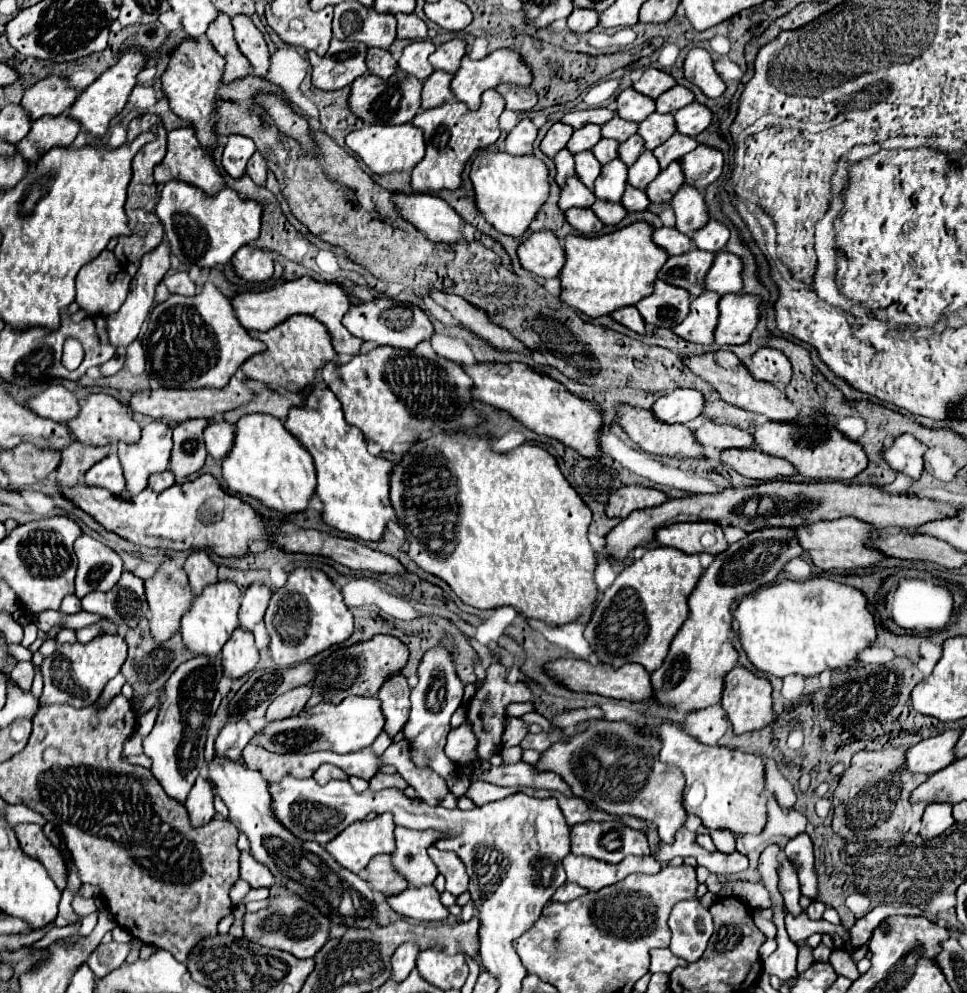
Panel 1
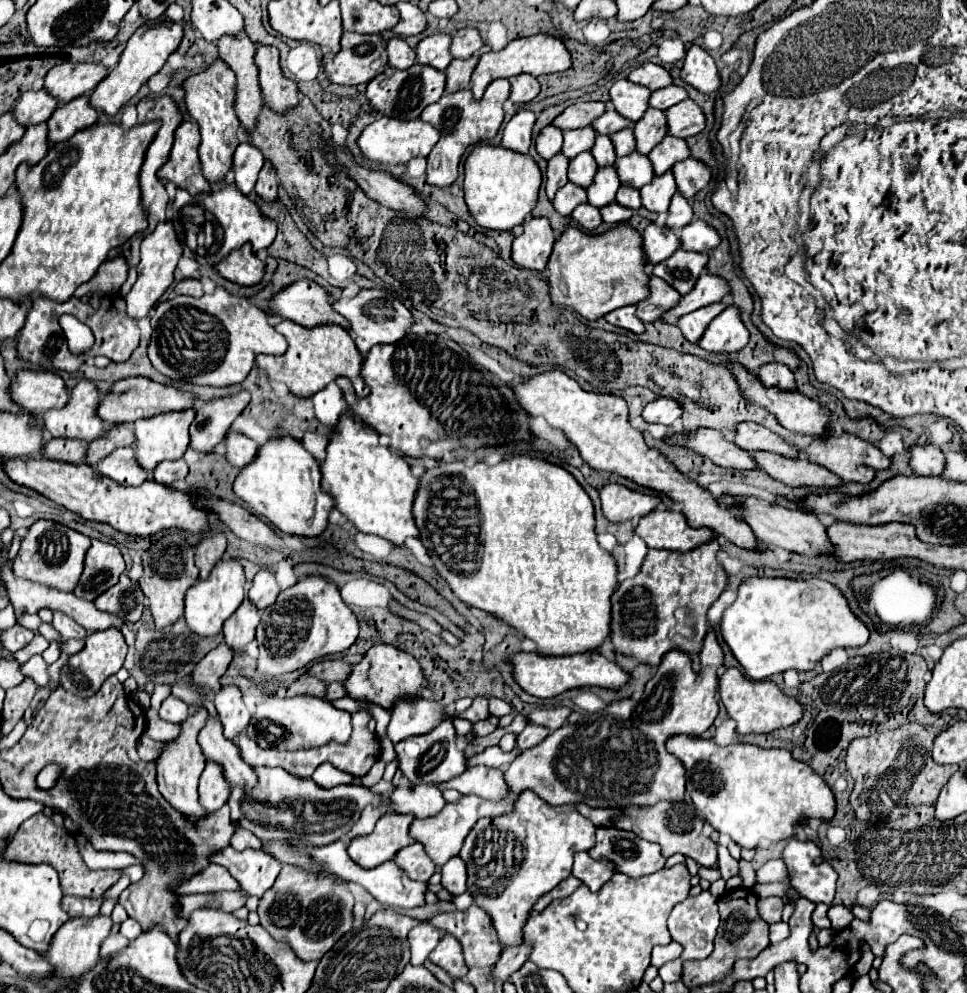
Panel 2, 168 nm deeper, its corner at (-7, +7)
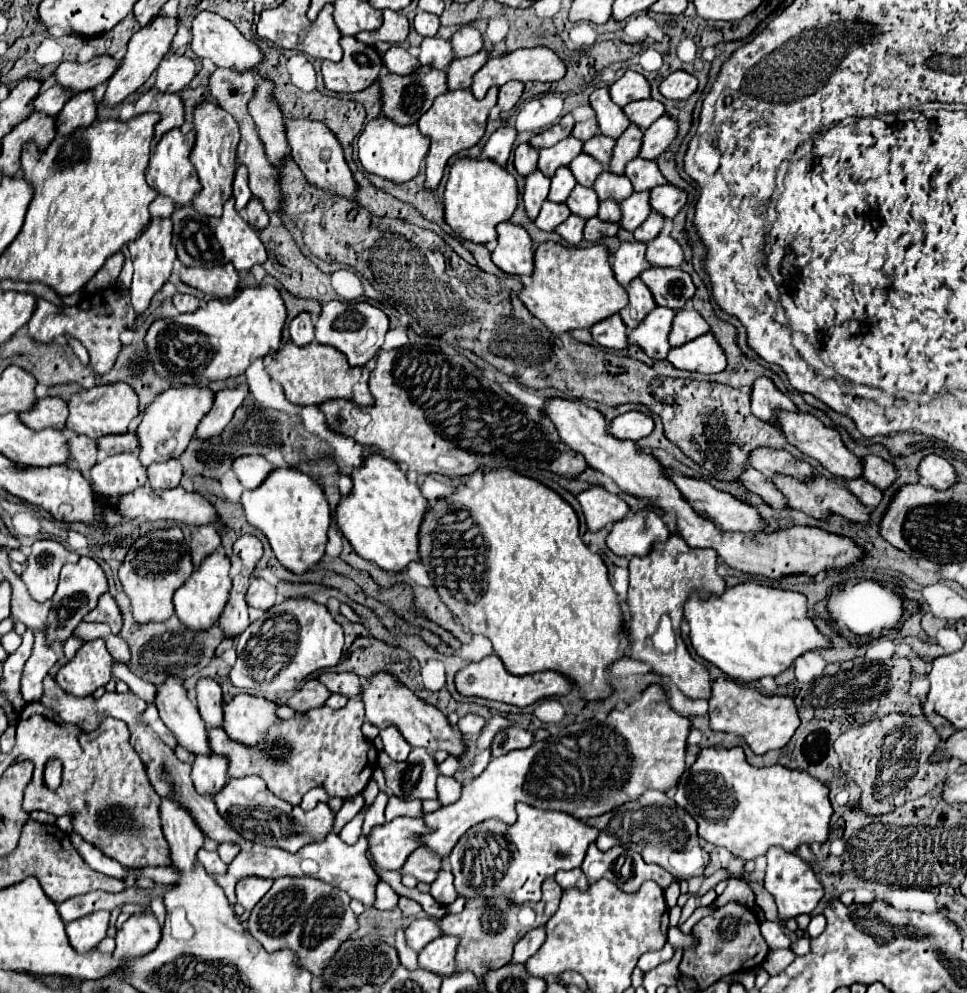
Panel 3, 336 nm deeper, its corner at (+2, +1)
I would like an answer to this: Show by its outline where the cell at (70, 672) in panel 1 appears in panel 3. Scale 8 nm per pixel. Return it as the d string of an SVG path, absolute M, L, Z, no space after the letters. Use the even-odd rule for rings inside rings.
M98 638L82 644L76 656L58 670L56 682L72 696L90 696L96 688L110 682L110 666L112 654L108 652L106 642Z

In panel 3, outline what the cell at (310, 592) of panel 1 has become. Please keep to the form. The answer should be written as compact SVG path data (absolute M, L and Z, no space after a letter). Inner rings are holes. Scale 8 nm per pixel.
M286 598L284 602L266 610L258 620L254 620L240 634L238 644L236 644L238 660L232 666L230 678L232 678L234 686L238 686L246 692L270 698L280 692L288 692L288 690L298 688L302 684L302 680L312 672L336 666L342 656L342 648L344 648L344 630L332 618L332 614L328 612L328 608L324 604L318 604L310 598Z

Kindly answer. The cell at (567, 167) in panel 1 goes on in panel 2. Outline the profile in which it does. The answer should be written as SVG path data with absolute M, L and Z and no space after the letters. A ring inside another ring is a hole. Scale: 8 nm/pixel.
M557 154L547 162L545 190L547 190L549 200L553 200L555 192L567 184L567 168L569 168L569 160L563 154Z

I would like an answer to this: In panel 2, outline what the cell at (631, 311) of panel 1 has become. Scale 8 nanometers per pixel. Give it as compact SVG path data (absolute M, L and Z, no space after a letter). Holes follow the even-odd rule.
M623 306L623 308L617 308L613 312L609 312L605 316L605 320L617 328L623 328L623 330L629 330L633 334L641 334L645 332L645 326L643 322L635 316L635 306Z

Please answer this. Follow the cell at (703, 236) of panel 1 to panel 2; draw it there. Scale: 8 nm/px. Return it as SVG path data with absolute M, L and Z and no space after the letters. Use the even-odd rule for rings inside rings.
M691 220L687 228L681 228L679 232L681 248L691 250L691 252L709 252L719 244L719 234L707 226L703 220Z

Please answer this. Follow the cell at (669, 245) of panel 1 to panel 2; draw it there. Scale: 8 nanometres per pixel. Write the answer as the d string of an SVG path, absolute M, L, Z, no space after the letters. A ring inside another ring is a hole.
M649 224L643 232L643 254L647 264L659 264L679 250L679 236L665 226Z

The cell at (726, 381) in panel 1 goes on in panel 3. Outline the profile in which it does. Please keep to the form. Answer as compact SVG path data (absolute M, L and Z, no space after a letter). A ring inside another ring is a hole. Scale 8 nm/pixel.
M782 410L778 414L778 426L782 430L782 434L786 436L786 440L796 446L802 454L810 456L810 458L816 458L828 472L832 472L834 476L840 476L840 478L856 478L862 474L862 464L860 464L860 458L856 458L842 442L840 438L840 432L834 430L834 428L826 428L816 416L812 416L810 412L786 412Z

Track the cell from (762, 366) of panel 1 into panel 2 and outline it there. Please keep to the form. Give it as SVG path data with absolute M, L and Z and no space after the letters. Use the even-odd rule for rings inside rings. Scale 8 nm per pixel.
M767 364L759 372L759 380L767 388L779 388L779 390L795 390L795 378L793 372L783 364Z

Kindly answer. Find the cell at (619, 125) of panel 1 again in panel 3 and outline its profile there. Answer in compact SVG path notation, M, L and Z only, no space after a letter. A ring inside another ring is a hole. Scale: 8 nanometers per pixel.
M586 120L586 122L578 122L578 124L574 126L572 136L584 142L584 140L592 138L596 132L598 132L598 122L596 122L596 120Z

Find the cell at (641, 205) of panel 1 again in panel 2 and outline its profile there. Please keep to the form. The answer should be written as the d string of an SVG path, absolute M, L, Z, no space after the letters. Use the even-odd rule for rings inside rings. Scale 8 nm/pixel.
M621 186L619 192L617 192L617 198L615 198L617 204L623 204L625 208L641 208L641 196L639 196L639 190L635 188L629 188L629 186Z

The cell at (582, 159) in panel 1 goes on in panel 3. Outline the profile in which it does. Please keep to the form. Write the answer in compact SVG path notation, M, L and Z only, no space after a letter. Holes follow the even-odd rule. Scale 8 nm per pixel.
M568 166L558 168L556 174L552 176L552 186L550 186L548 200L552 200L552 202L566 202L576 184L578 184L578 182L576 182L576 178L574 178L574 174L570 172Z

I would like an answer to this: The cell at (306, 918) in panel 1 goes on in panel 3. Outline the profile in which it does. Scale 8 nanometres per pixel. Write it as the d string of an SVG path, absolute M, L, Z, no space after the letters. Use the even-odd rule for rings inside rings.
M276 878L274 886L264 894L264 898L252 908L248 918L248 932L268 950L276 952L282 948L292 950L298 956L298 964L306 970L310 970L314 976L322 972L322 966L336 954L340 942L348 940L358 928L356 916L350 910L350 896L322 880L314 878Z

